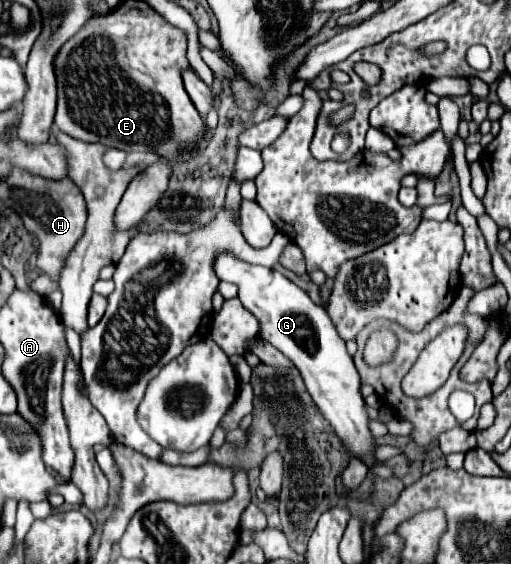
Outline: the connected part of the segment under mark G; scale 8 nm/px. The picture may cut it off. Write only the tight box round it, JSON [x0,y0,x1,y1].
[214,251,392,477]

